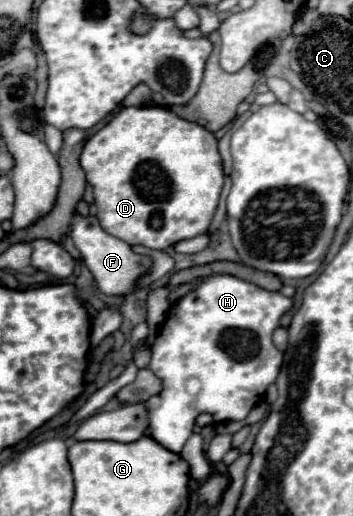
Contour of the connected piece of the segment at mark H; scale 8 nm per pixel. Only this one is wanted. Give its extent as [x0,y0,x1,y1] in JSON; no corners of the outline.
[149,275,293,453]

